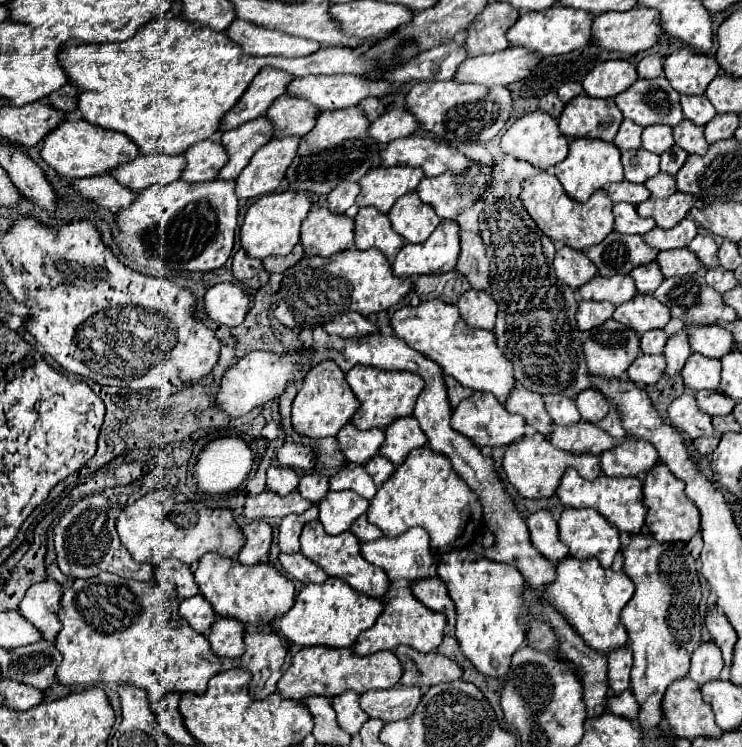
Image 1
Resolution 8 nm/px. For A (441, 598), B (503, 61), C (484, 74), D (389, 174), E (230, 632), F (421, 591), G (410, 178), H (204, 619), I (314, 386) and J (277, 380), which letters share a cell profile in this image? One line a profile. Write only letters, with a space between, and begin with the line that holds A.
A F
B C
D G
E
H
I
J

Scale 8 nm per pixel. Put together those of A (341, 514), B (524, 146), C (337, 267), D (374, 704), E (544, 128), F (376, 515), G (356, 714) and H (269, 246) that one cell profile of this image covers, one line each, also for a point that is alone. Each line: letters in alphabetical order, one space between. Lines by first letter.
A
B E
C
D
F
G
H

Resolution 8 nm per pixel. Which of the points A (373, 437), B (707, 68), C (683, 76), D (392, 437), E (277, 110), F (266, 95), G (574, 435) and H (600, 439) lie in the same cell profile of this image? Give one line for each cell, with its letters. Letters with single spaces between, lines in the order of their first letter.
A
B C
D
E
F
G H

